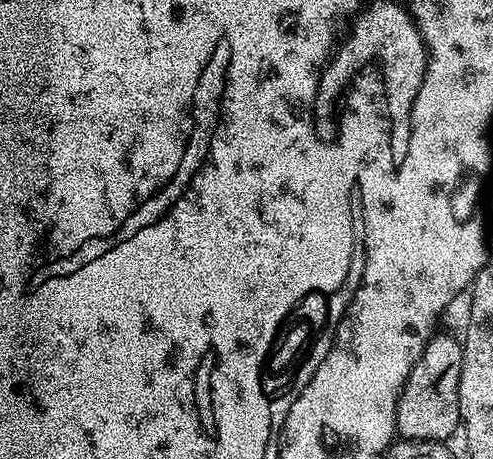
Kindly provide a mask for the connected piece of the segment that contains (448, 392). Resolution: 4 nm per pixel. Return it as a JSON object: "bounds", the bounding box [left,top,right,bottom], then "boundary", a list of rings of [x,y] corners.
{"bounds":[396,331,464,443],"boundary":[[[440,331],[428,340],[396,404],[396,431],[403,440],[444,443],[461,428],[458,387],[462,379],[463,354],[464,346],[459,336],[451,337]]]}

